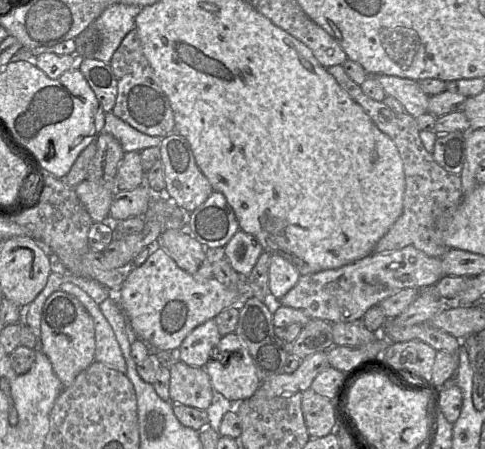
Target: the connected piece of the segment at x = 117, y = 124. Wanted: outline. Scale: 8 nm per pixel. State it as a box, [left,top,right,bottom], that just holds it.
[103,112,162,153]

